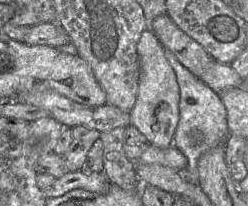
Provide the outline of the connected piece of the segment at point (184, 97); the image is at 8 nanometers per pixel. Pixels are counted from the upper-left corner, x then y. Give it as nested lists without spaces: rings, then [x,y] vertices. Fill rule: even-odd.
[[[165,50],[165,56],[175,72],[180,91],[179,121],[172,145],[188,158],[189,165],[182,174],[197,182],[197,163],[201,155],[222,143],[225,145],[225,140],[230,134],[227,126],[227,111],[218,93],[185,68],[169,50]],[[197,133],[204,135],[204,142],[201,144],[194,141],[194,134]]]

